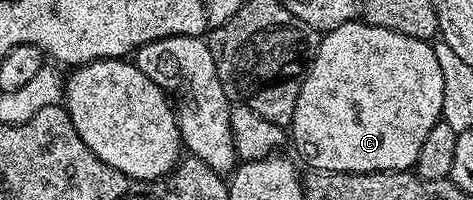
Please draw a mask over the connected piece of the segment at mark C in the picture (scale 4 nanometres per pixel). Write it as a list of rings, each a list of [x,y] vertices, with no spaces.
[[[362,20],[346,22],[341,28],[333,28],[333,32],[322,35],[319,47],[315,49],[315,59],[307,68],[307,75],[303,77],[301,92],[297,96],[297,104],[293,112],[293,120],[289,127],[289,138],[295,141],[299,154],[308,163],[308,167],[316,170],[332,170],[346,174],[375,174],[378,170],[406,170],[410,171],[417,160],[417,152],[421,152],[421,144],[425,144],[425,136],[441,121],[442,93],[444,81],[441,78],[440,65],[434,56],[434,48],[430,41],[413,36],[405,36],[401,32],[393,32],[389,28],[374,26]]]

